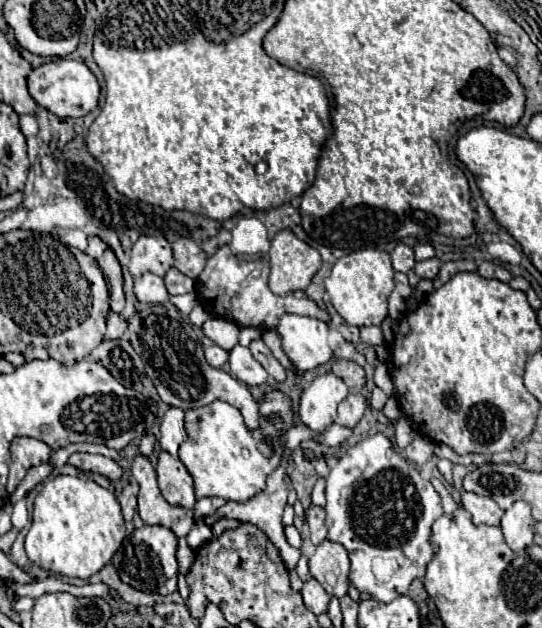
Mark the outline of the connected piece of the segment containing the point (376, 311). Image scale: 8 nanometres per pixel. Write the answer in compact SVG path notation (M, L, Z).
M363 247L350 252L334 263L332 273L324 285L334 309L348 325L382 325L388 315L388 297L394 289L394 269L390 255L377 247Z

